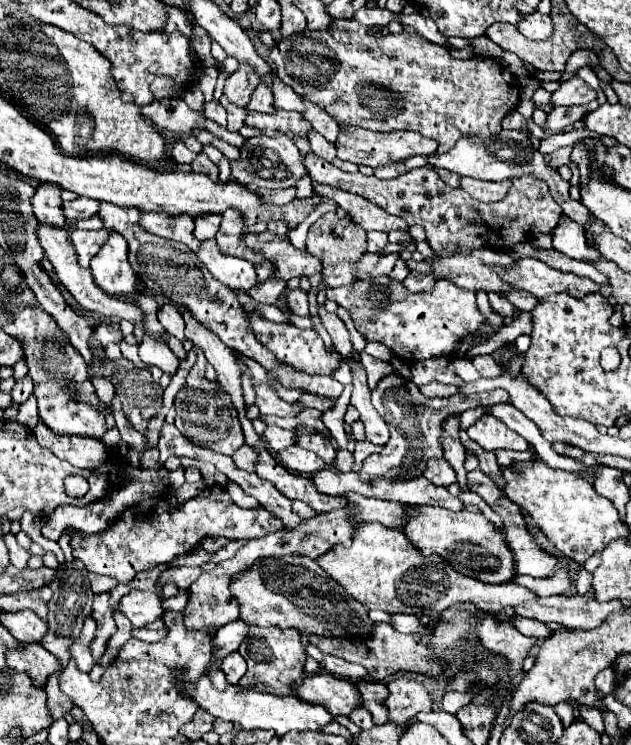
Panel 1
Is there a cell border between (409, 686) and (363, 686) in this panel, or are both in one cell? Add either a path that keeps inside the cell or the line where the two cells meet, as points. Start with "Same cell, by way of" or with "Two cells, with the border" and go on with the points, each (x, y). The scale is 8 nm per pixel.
Two cells, with the border (387, 681), (389, 693), (388, 697), (386, 697), (385, 700), (385, 706), (388, 710), (388, 721)

